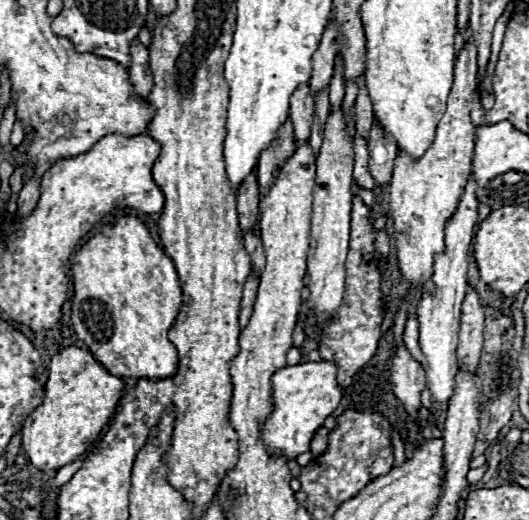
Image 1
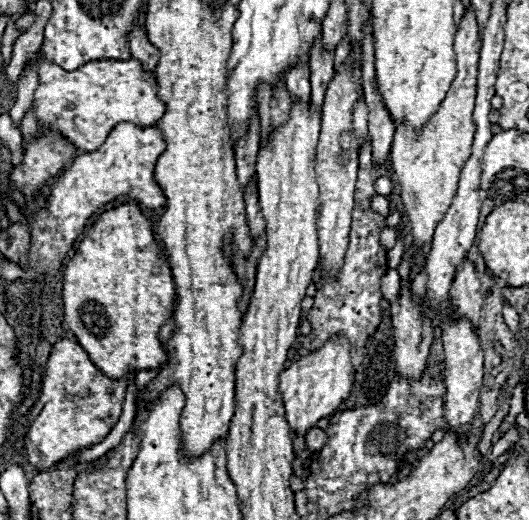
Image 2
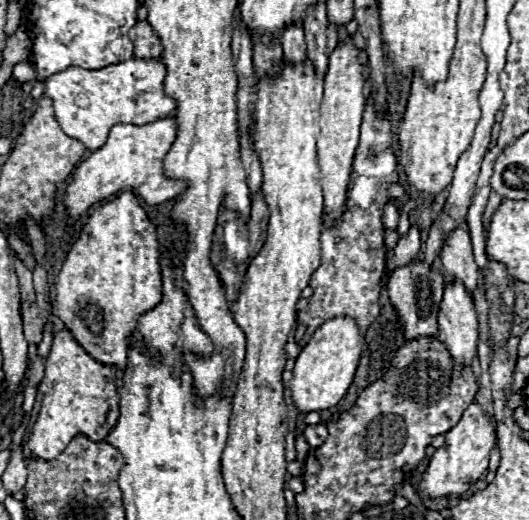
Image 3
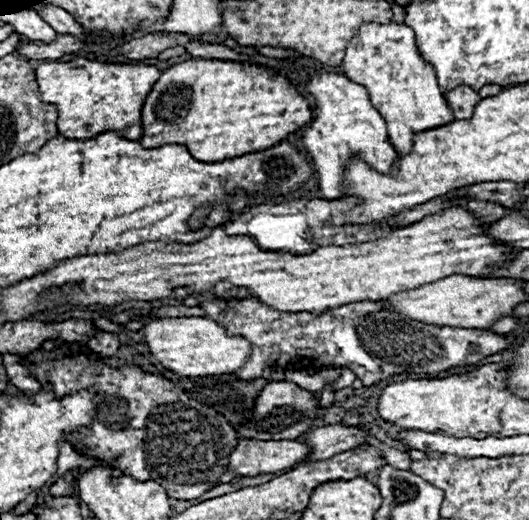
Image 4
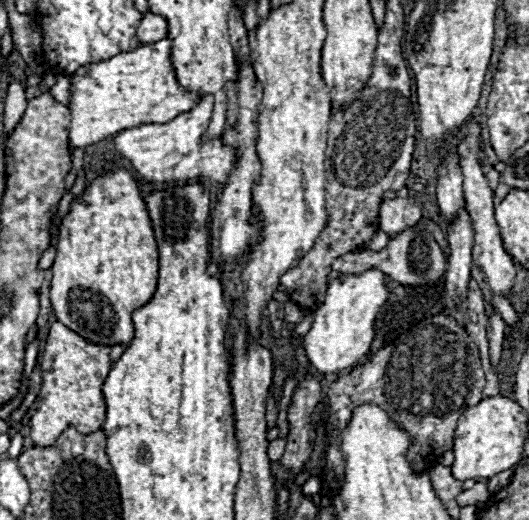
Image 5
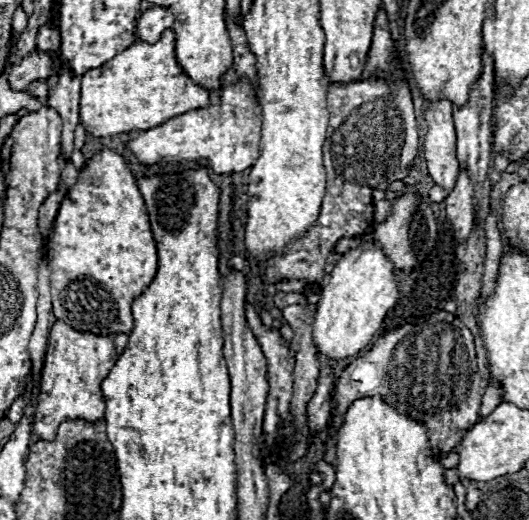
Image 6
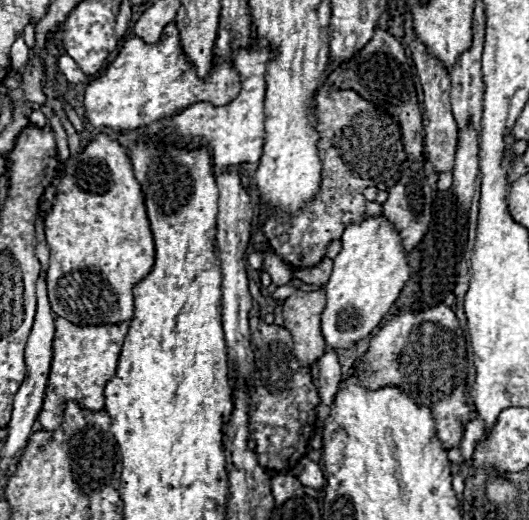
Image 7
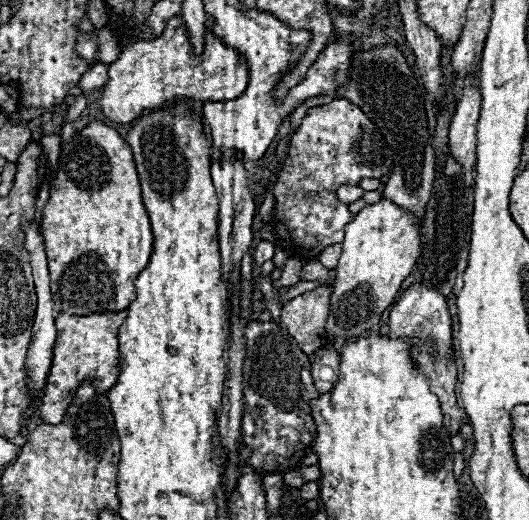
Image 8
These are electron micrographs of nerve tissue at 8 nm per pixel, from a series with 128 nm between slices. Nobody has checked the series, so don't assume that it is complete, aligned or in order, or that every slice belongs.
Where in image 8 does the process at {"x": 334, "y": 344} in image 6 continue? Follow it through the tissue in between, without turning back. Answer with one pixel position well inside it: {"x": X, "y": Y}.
{"x": 382, "y": 245}

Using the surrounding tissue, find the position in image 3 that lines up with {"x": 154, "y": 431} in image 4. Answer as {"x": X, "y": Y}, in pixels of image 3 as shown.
{"x": 410, "y": 402}

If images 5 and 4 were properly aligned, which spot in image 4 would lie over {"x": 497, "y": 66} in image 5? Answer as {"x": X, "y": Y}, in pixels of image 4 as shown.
{"x": 501, "y": 449}

